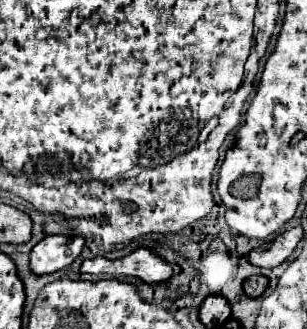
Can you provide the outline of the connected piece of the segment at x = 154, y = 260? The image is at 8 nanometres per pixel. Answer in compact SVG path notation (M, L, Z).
M146 247L132 251L124 259L114 259L114 261L104 257L86 259L80 269L84 273L106 273L112 277L120 277L120 275L138 277L146 283L162 283L172 277L170 263Z

